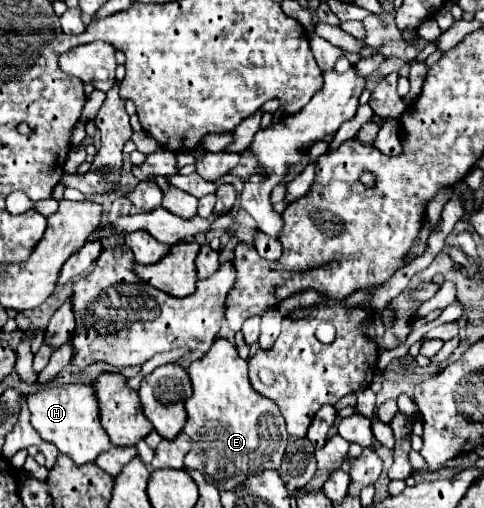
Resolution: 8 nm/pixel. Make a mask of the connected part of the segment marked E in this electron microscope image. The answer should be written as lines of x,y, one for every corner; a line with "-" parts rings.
218,339
200,361
194,361
188,367
188,373
192,379
194,393
186,401
188,421
186,421
184,433
192,439
194,447
184,459
186,471
194,471
194,469
200,471
220,491
230,491
230,489
238,487
240,473
248,473
250,467
254,467
254,471
266,471
266,469
278,471
284,451
286,451
286,445
288,445
288,433
286,433
284,419
280,417
278,407
274,407
274,401
262,397
260,393
256,393
252,389
252,385
248,381
248,361
238,357
236,347
232,343
228,343
226,339

